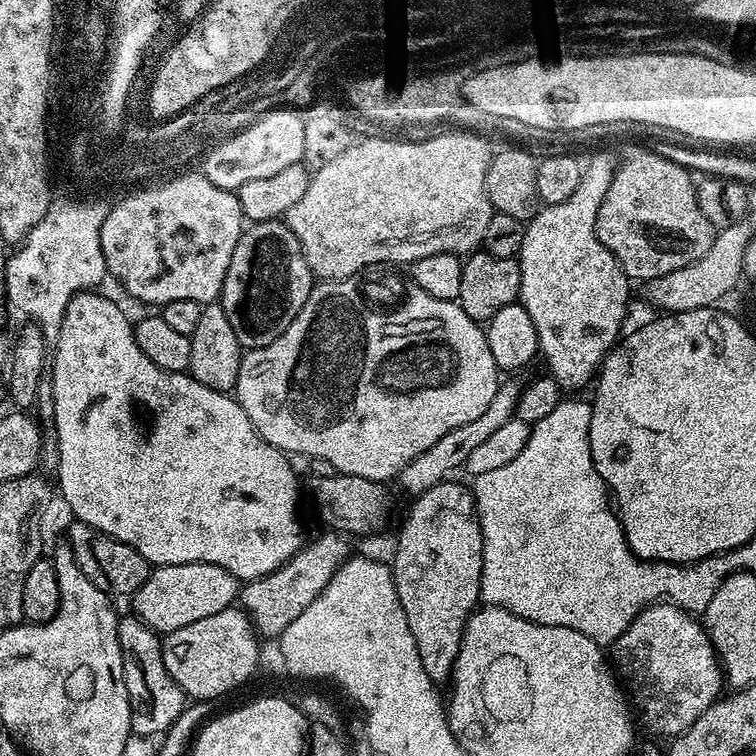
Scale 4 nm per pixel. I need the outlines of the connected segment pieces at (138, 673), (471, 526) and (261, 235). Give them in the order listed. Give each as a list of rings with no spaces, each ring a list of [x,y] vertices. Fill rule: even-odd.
[[[127,615],[119,617],[116,629],[122,650],[122,666],[130,702],[132,730],[137,736],[159,737],[167,732],[184,712],[186,697],[184,691],[174,682],[174,678],[170,678],[166,670],[166,662],[162,662],[161,637],[147,624],[143,624],[139,616]]]
[[[441,482],[433,486],[430,490],[426,490],[422,495],[415,497],[411,501],[412,509],[408,512],[408,517],[404,520],[404,525],[400,528],[400,537],[396,540],[396,553],[390,559],[390,567],[392,569],[392,577],[394,578],[394,586],[398,590],[398,602],[402,606],[402,610],[406,614],[406,622],[410,626],[410,634],[414,634],[414,646],[418,650],[418,658],[422,658],[422,666],[426,670],[428,679],[433,684],[440,686],[442,682],[451,681],[452,667],[458,658],[458,650],[460,649],[460,639],[464,636],[464,626],[468,623],[469,616],[472,615],[474,609],[481,603],[480,598],[480,579],[482,578],[482,534],[480,533],[480,523],[476,517],[476,500],[472,496],[471,487],[460,484],[448,484],[452,482]]]
[[[283,219],[257,220],[245,227],[238,246],[234,246],[234,258],[230,258],[230,266],[226,270],[225,284],[221,288],[218,303],[226,310],[230,326],[234,326],[234,334],[241,349],[251,350],[274,342],[274,338],[278,338],[278,334],[282,334],[282,330],[286,330],[286,326],[294,322],[298,310],[302,310],[313,287],[314,277],[302,254],[302,246]]]

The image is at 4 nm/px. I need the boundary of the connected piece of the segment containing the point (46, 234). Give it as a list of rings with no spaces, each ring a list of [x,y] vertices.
[[[57,199],[22,242],[24,260],[8,261],[8,304],[39,324],[49,341],[58,338],[64,311],[76,293],[95,289],[109,275],[102,254],[102,222],[108,210],[109,205],[100,200]]]

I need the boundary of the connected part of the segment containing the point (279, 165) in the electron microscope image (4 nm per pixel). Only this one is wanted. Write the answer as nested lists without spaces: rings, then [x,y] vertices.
[[[281,106],[266,112],[256,124],[236,133],[228,140],[221,140],[208,152],[202,171],[214,186],[238,189],[242,182],[254,182],[254,178],[270,178],[270,174],[278,174],[278,170],[286,170],[286,166],[294,166],[304,160],[306,146],[306,130],[304,117],[299,111],[288,106]]]

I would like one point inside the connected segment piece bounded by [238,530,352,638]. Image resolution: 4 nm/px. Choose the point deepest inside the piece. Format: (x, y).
(272, 602)

